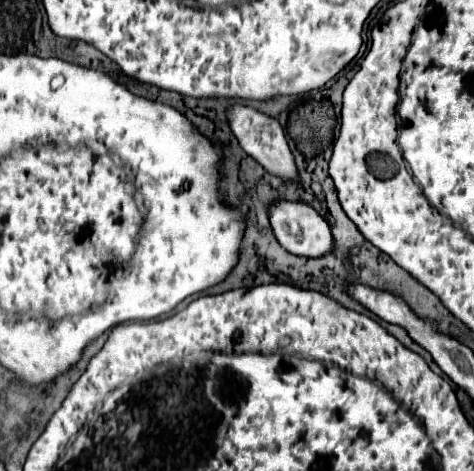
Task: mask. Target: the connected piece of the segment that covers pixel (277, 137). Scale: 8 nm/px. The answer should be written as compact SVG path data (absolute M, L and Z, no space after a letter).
M234 104L226 110L226 118L230 124L230 130L234 132L234 136L238 138L240 146L244 148L246 154L250 154L254 160L258 160L270 174L286 178L286 180L296 180L296 164L294 164L294 156L290 152L284 128L280 126L280 122L272 116L266 116L262 112L258 112L252 106L242 106L242 104Z

